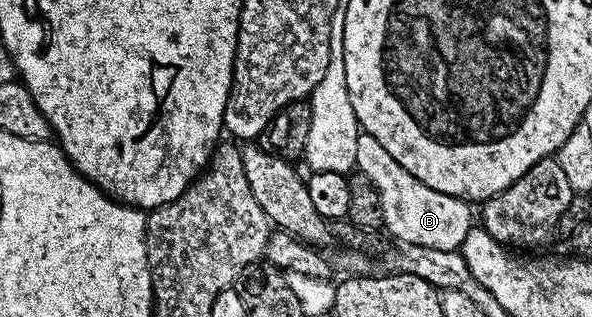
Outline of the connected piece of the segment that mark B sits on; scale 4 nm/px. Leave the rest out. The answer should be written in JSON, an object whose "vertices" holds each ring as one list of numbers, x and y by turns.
{"vertices":[[363,132,358,136,355,169,365,174,374,184,374,188,378,188,384,226,392,238,397,238,397,243,459,250,462,240,466,240,466,232,474,229,474,210,468,207,471,205,465,199,438,192,422,184,422,180,410,176,410,172,406,172,406,168,402,168,402,164,398,164,398,160,394,160,394,156,390,156,390,152,386,152,386,148,382,148,382,144,374,140,374,136]]}

